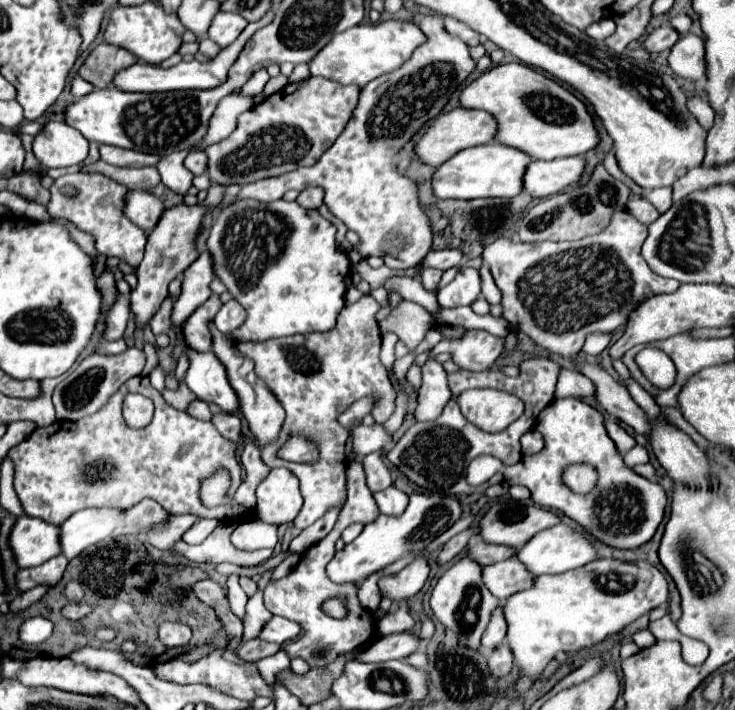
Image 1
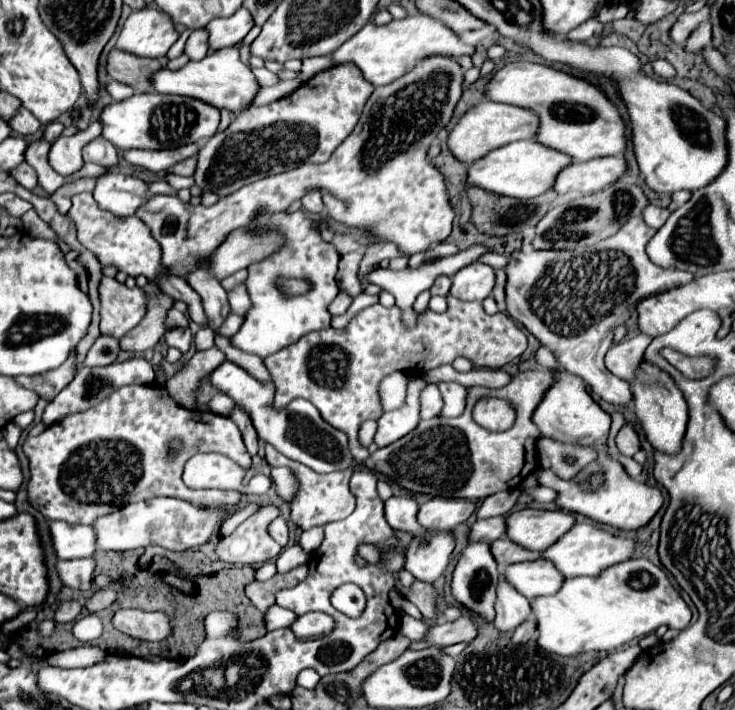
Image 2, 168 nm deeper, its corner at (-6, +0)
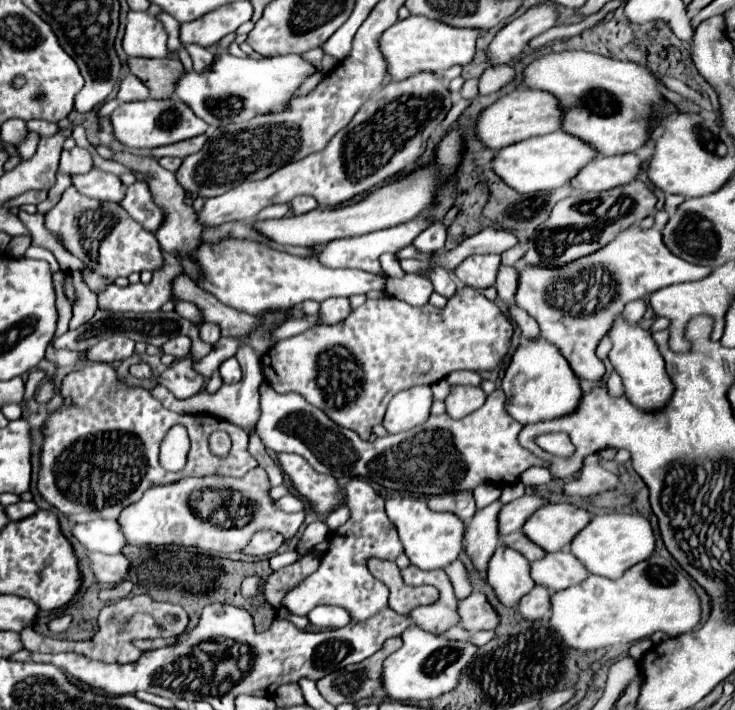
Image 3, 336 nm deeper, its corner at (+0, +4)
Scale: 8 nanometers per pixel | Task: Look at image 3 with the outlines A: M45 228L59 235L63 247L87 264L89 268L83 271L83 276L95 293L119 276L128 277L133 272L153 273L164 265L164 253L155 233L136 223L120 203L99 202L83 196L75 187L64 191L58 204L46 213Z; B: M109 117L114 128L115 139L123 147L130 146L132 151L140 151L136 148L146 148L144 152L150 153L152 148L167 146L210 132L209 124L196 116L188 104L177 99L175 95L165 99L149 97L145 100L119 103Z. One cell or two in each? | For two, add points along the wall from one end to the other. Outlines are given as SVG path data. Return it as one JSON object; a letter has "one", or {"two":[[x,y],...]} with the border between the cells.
{"A":"one","B":"one"}

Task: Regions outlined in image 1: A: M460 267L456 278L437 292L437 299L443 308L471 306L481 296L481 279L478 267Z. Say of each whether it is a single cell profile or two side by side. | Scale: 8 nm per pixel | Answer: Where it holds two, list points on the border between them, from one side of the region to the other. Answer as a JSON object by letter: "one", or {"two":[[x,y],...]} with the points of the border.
{"A":"one"}

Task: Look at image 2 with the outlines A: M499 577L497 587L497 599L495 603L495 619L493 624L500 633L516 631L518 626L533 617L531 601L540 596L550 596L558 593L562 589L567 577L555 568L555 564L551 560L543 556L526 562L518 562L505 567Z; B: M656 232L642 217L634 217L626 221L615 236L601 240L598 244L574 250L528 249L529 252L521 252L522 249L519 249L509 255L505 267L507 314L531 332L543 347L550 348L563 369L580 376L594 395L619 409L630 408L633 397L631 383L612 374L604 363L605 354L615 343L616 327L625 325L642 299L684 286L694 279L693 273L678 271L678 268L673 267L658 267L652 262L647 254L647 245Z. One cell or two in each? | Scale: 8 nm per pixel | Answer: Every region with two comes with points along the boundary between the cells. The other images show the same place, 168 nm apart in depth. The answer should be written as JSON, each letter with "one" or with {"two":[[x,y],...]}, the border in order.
{"A":{"two":[[502,573],[512,586],[531,600]]},"B":"one"}

